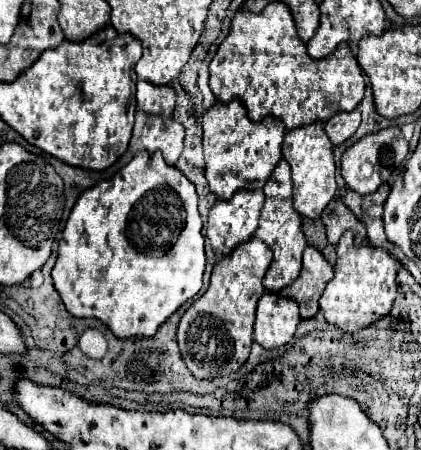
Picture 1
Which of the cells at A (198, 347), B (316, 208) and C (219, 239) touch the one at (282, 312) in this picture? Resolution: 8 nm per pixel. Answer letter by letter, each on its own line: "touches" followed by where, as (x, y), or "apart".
A: touches (254, 315)
B: apart
C: apart

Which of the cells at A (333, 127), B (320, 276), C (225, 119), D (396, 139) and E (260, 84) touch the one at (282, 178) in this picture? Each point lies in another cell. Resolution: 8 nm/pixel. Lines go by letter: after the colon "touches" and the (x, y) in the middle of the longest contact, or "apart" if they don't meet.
A: apart
B: touches (299, 271)
C: touches (271, 173)
D: apart
E: apart

